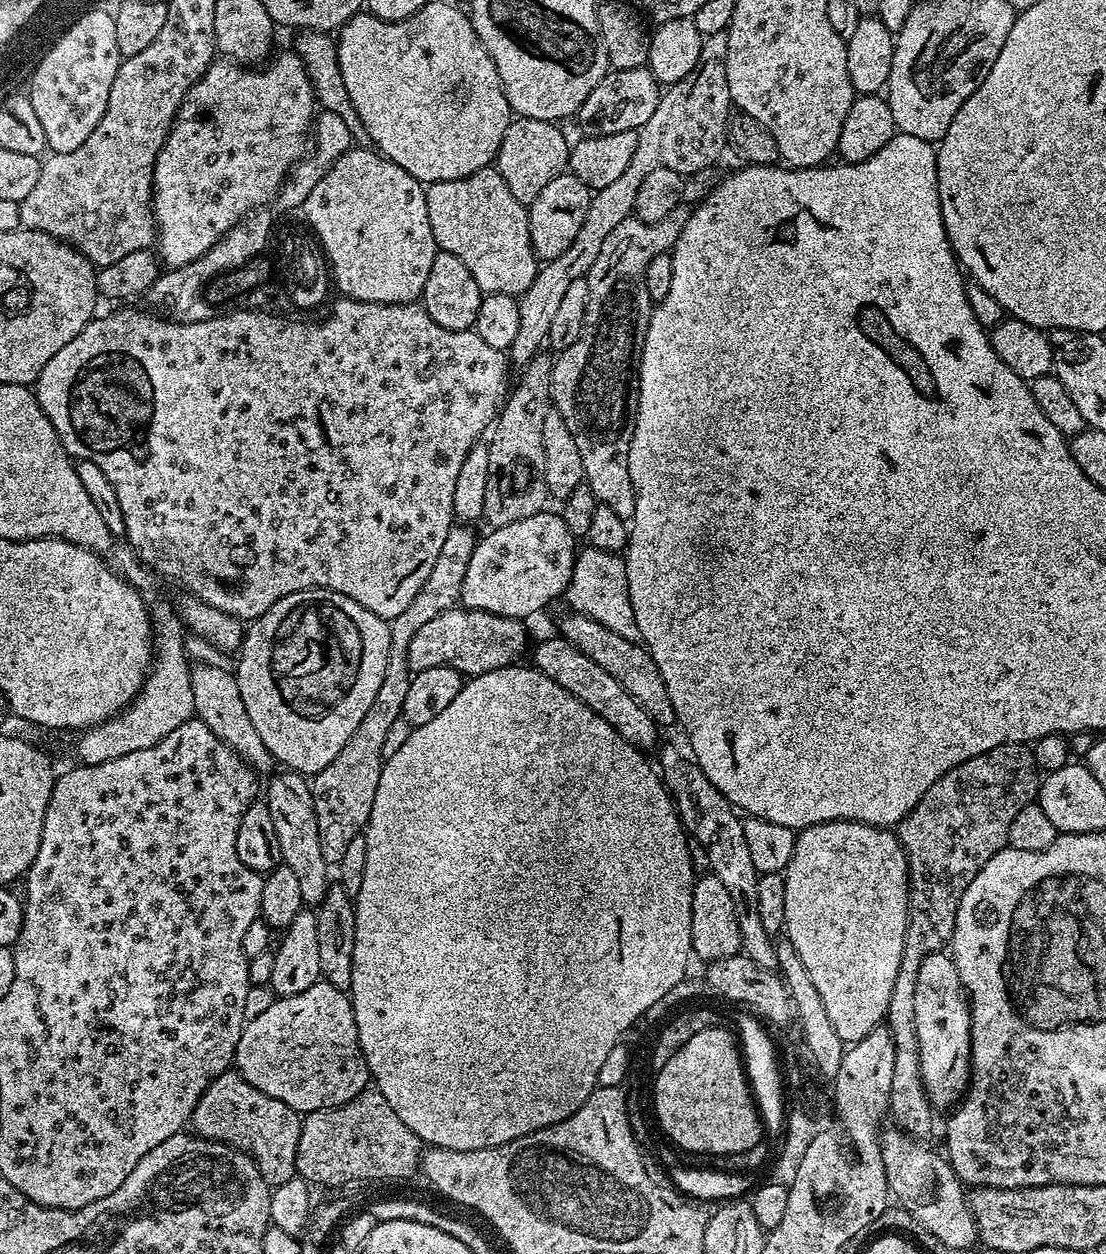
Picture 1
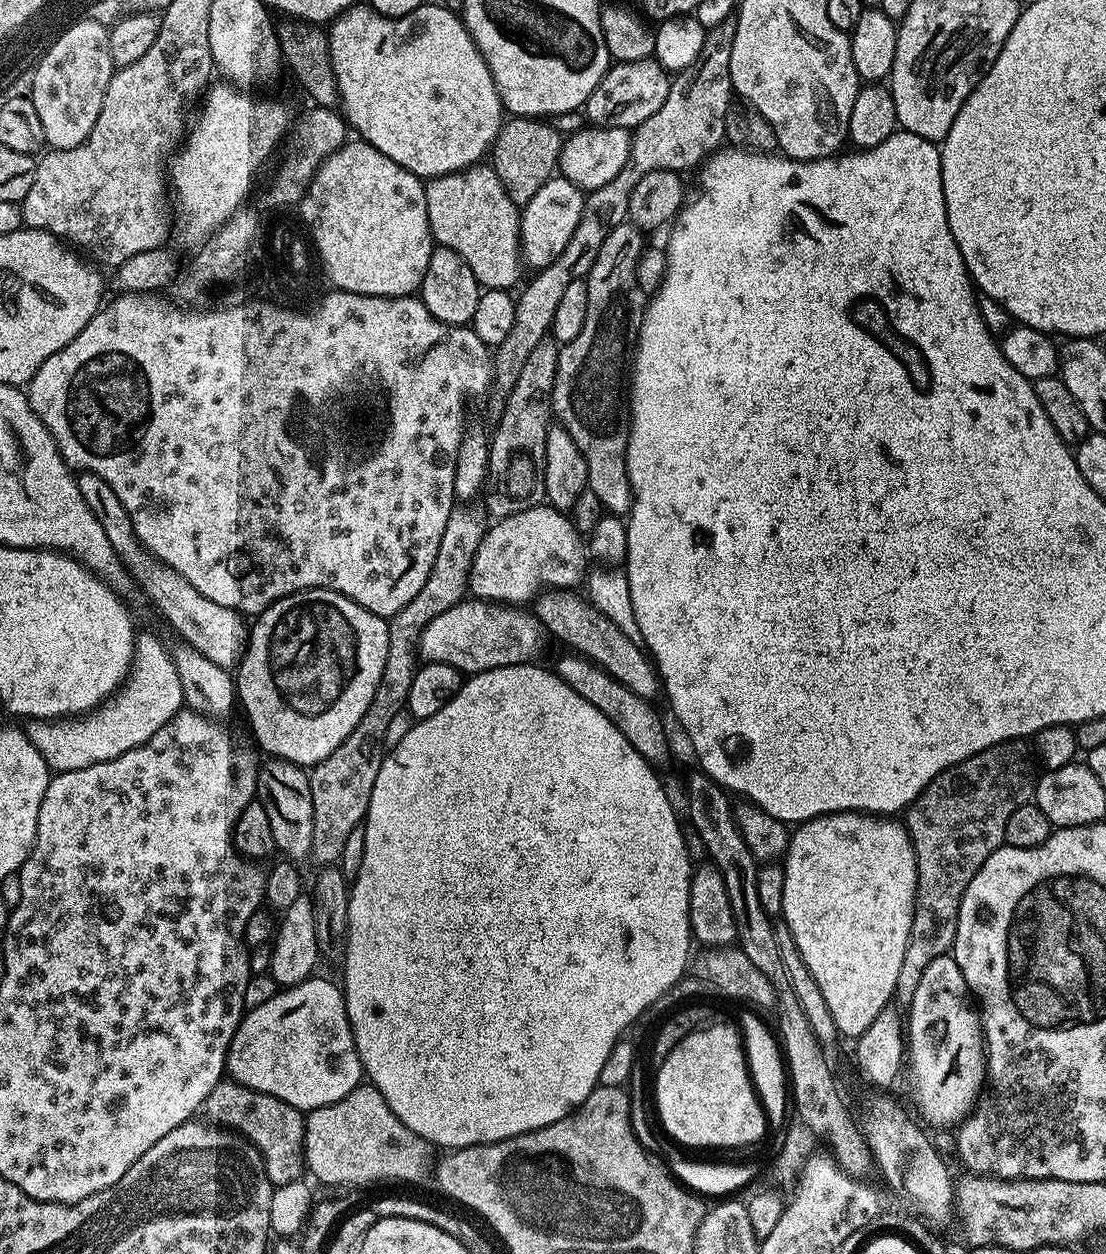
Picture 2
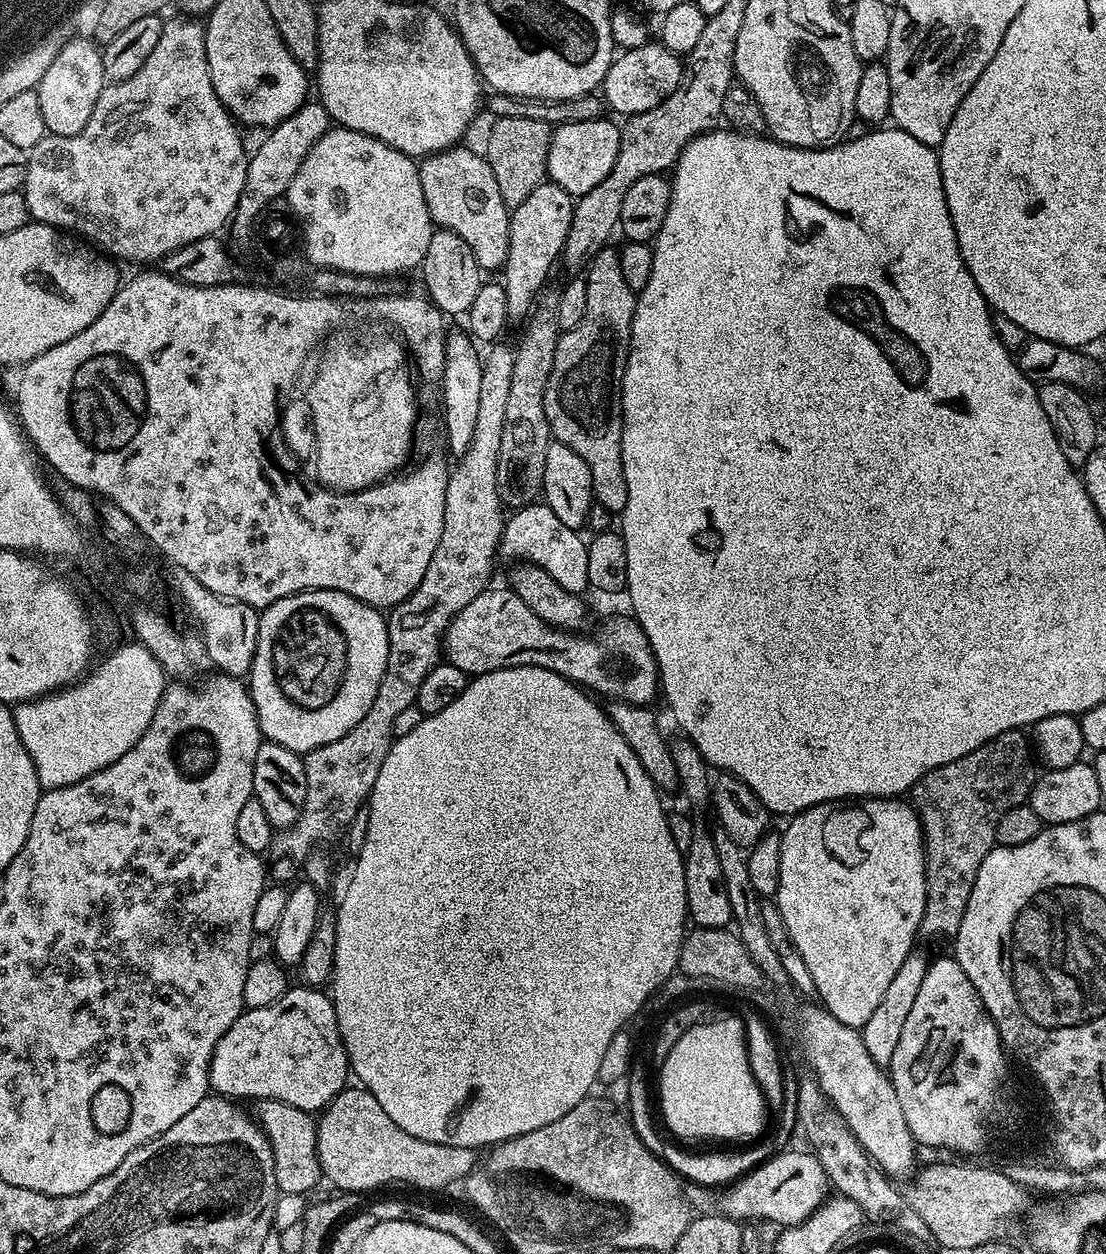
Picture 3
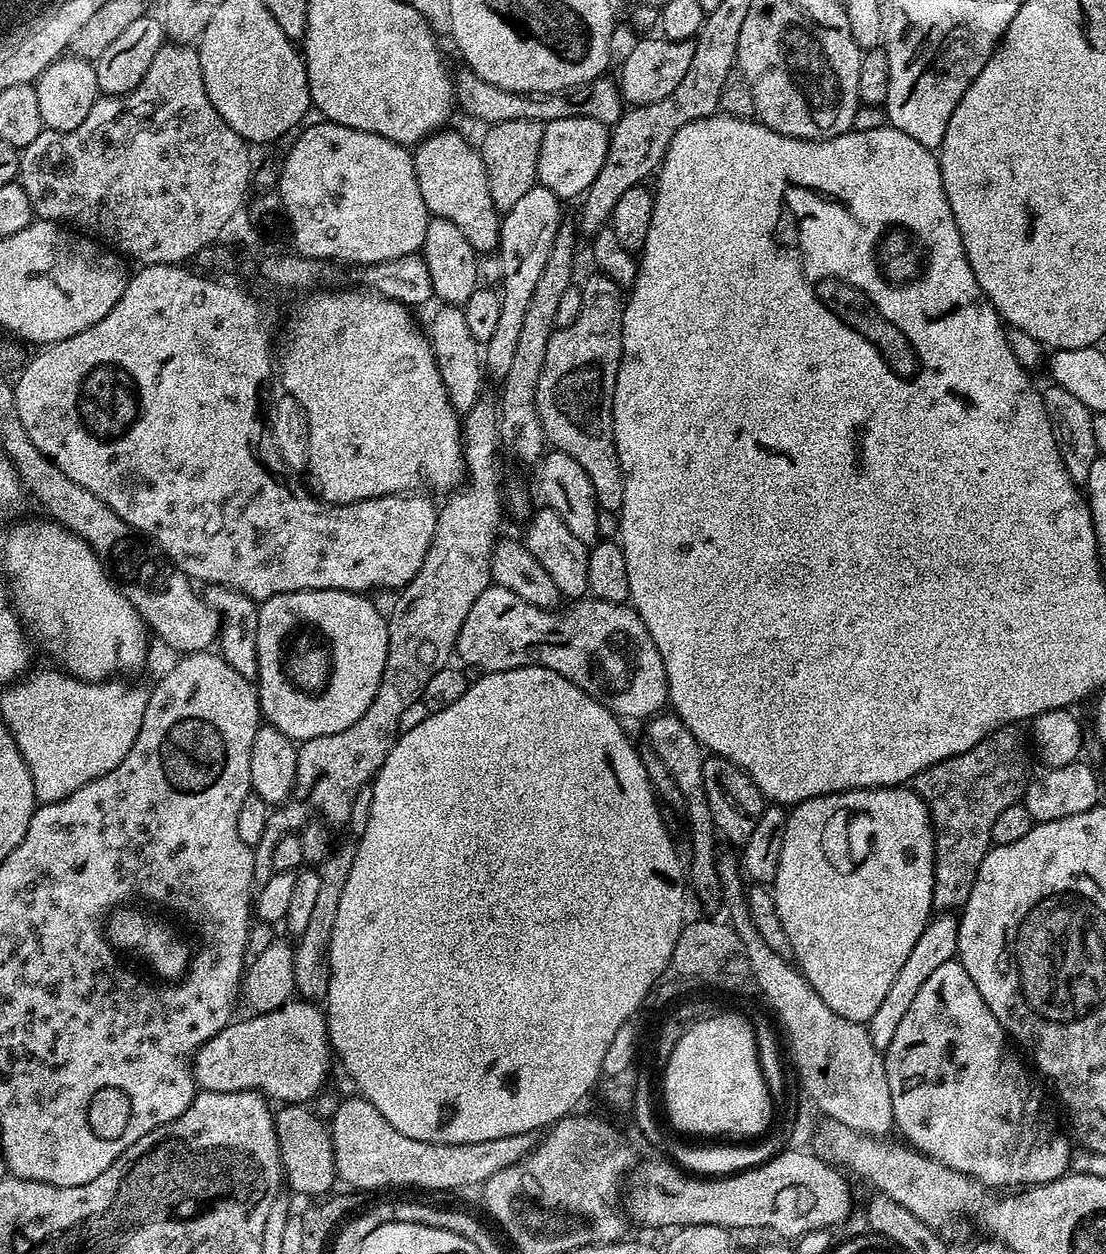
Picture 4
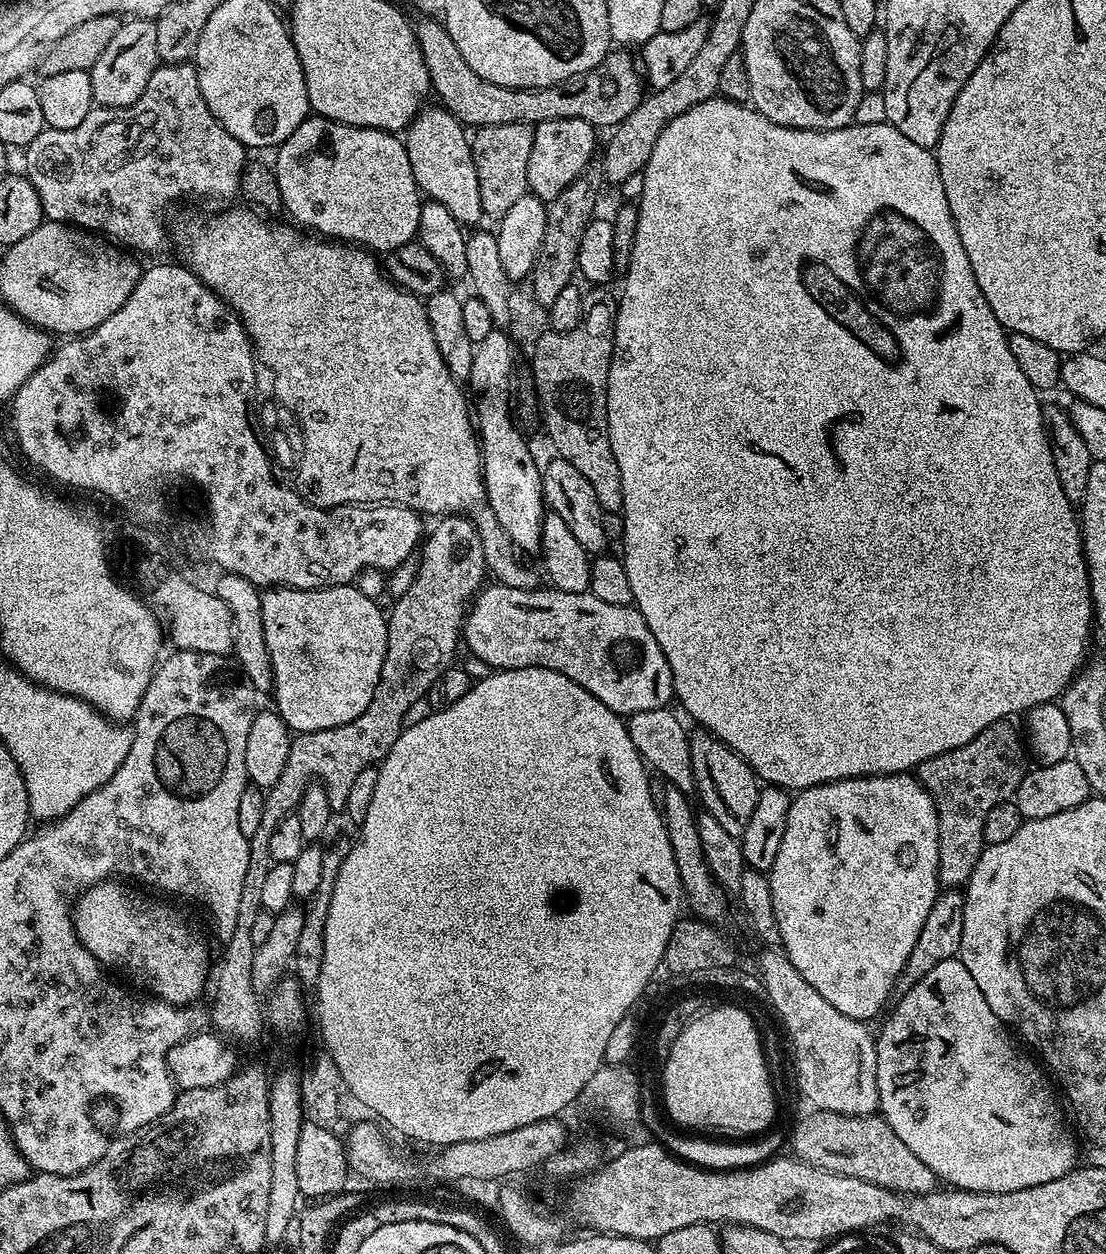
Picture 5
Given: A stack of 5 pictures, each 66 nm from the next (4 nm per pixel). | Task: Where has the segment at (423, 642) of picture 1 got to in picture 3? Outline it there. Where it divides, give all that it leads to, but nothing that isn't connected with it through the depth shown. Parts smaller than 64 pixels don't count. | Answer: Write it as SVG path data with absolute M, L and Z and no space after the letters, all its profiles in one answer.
M489 586L482 594L478 594L478 598L474 598L474 602L470 602L470 606L463 608L449 622L444 632L442 652L447 663L458 666L458 670L467 672L469 677L481 676L499 668L537 664L540 668L562 674L577 686L588 690L594 688L612 700L625 700L627 704L648 706L653 703L651 700L658 696L660 673L656 671L656 659L651 646L648 645L646 634L635 619L625 616L616 616L613 620L606 621L601 628L594 629L589 636L580 636L584 634L542 622L542 618L538 618L538 614L534 614L530 606L526 606L526 602L522 602L522 598L518 598L518 594L514 594L507 587Z

